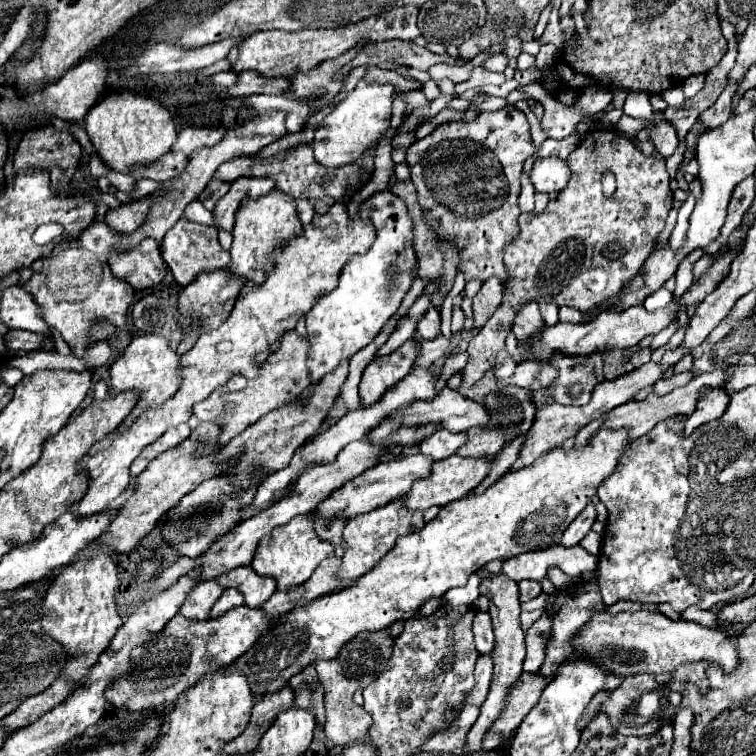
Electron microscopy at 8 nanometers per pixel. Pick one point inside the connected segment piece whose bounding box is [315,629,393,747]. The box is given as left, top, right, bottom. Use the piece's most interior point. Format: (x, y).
(361, 660)

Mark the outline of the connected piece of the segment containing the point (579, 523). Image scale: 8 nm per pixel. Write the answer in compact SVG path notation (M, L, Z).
M595 503L587 505L587 509L583 509L583 513L579 513L579 517L565 529L559 545L563 547L573 547L577 545L589 531L591 531L591 525L595 523L597 519L597 511L595 511Z

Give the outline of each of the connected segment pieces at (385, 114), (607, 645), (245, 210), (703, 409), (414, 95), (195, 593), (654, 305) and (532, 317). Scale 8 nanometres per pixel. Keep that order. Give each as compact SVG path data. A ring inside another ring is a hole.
M361 79L357 87L347 93L347 97L337 103L331 113L317 125L315 129L315 159L325 167L343 167L347 163L355 163L367 145L375 145L391 123L391 101L393 101L393 85L391 83L371 83Z
M639 609L635 613L617 613L615 617L611 617L607 613L593 613L593 619L575 637L571 657L575 657L575 653L579 653L579 649L583 649L583 653L595 653L595 657L599 657L599 661L607 661L607 665L611 665L611 671L615 675L623 675L623 677L637 675L637 673L665 673L665 671L671 673L679 665L697 663L697 661L717 663L717 665L721 665L725 675L731 675L739 667L737 645L723 631L709 629L709 627L703 627L699 623L685 621L685 619L673 621L673 619L665 617L663 613L645 611L645 609Z
M273 187L267 195L259 199L243 199L237 215L235 215L235 227L233 227L233 245L231 245L231 263L229 271L235 275L245 277L245 281L263 283L267 269L271 269L271 253L275 245L281 245L287 241L287 237L299 235L303 229L297 213L295 199L281 191L279 187Z
M715 389L711 393L703 393L695 413L685 423L685 435L691 435L695 427L699 427L703 423L709 423L709 421L717 419L719 415L723 415L727 405L729 405L729 395L723 393L721 389Z
M409 91L405 95L405 101L407 101L407 113L411 113L411 109L415 109L419 105L427 105L427 99L425 99L423 91Z
M217 579L201 581L191 589L191 593L187 595L179 613L185 615L187 619L207 619L213 603L221 597L223 591L225 591L225 587L221 587Z
M662 287L657 290L657 293L653 293L653 295L649 295L647 299L645 299L645 309L649 311L649 313L653 313L653 311L659 311L659 309L665 309L667 307L667 303L672 301L673 294Z
M535 301L523 303L517 307L515 311L515 319L511 325L511 331L515 333L517 341L523 341L523 337L527 337L527 333L533 333L535 329L541 329L543 321L539 317L539 307Z

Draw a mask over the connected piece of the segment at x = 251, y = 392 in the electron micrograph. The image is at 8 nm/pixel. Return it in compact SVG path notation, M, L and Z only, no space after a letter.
M289 329L279 345L279 351L275 351L271 357L267 357L267 361L263 363L261 375L255 379L245 379L243 375L235 375L231 381L227 381L223 387L215 389L207 399L199 401L199 405L193 407L193 415L199 421L211 421L215 417L219 417L219 409L223 409L223 401L231 401L235 405L235 409L223 417L223 445L235 437L237 433L241 433L247 425L255 423L259 417L263 417L263 413L277 409L279 405L285 405L287 401L299 397L303 393L305 387L309 387L309 369L307 369L307 359L309 359L309 341L303 339L295 329Z

